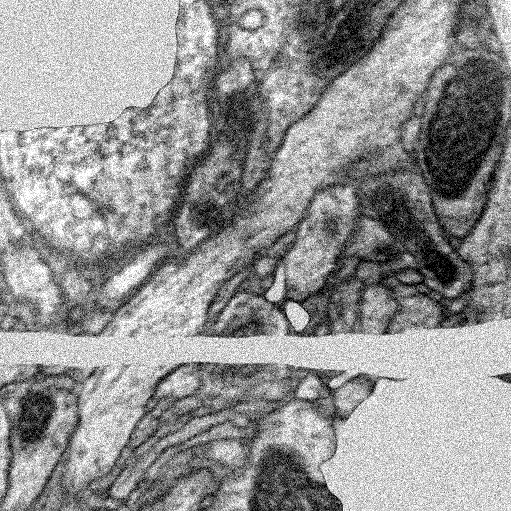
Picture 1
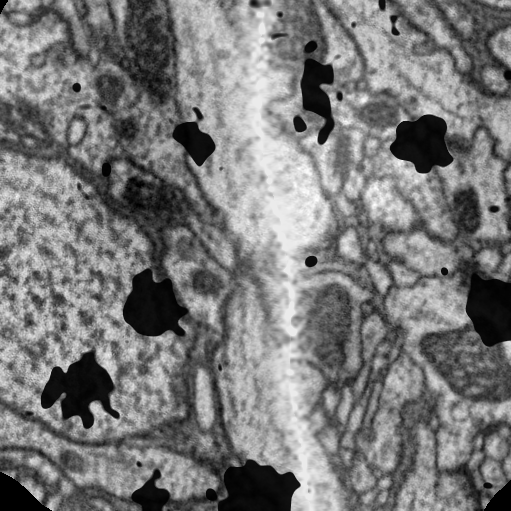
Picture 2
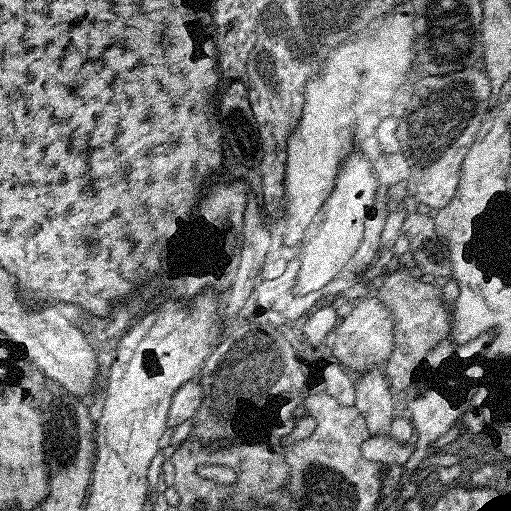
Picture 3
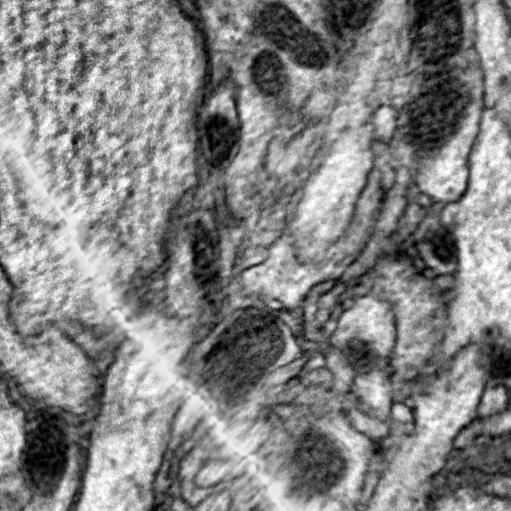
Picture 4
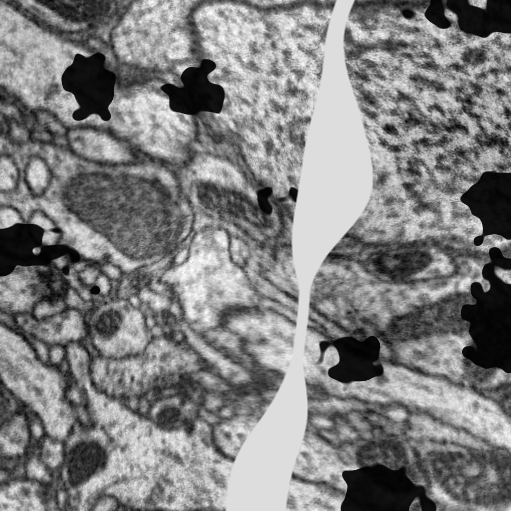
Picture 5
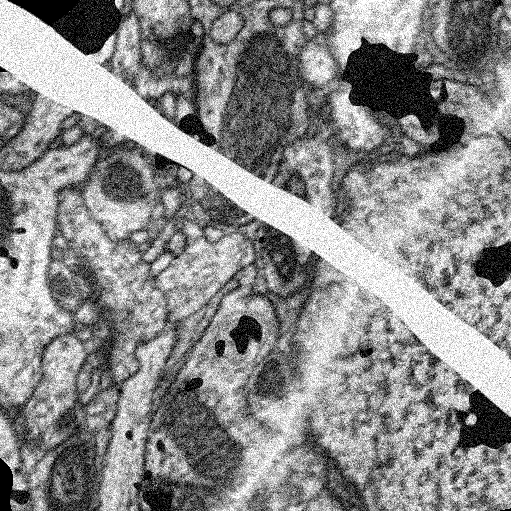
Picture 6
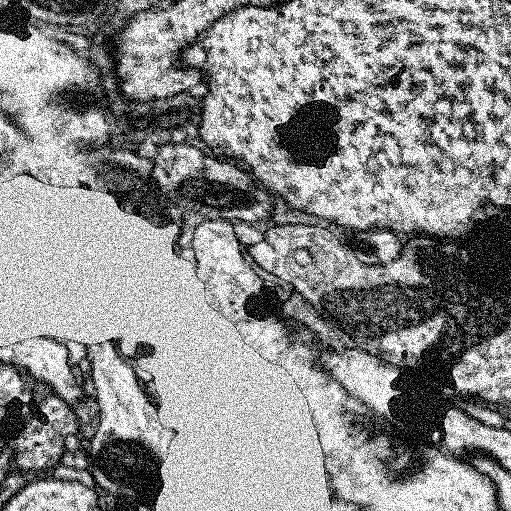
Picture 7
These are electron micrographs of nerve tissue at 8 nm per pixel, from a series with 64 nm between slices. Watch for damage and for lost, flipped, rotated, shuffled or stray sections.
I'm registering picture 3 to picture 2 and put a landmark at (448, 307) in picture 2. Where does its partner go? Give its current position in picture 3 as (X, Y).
(350, 447)

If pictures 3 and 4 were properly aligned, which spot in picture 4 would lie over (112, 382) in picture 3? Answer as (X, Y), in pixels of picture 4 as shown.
(106, 390)

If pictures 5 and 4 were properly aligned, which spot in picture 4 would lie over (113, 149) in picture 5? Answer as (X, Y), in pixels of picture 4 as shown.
(184, 413)

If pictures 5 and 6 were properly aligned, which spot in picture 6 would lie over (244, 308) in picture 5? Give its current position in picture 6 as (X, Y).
(185, 303)

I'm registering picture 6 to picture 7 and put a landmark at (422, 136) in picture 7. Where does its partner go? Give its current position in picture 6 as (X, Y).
(412, 389)

